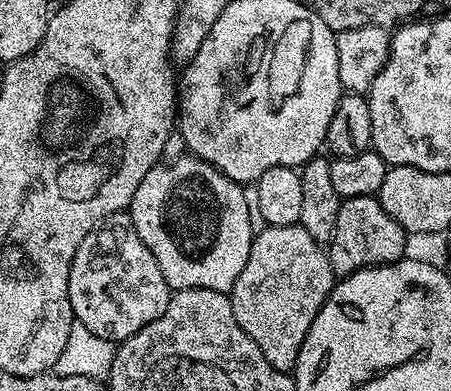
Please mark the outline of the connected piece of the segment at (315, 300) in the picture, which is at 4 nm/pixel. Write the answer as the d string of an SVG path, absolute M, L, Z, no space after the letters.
M263 225L252 240L248 260L244 260L244 272L236 276L234 286L228 291L236 324L240 324L240 328L244 328L244 332L248 332L252 340L256 340L256 348L264 352L264 360L268 360L274 370L293 371L304 344L304 336L308 336L308 328L312 328L312 320L316 320L324 300L328 300L335 281L336 275L329 253L324 249L323 243L308 236L302 225Z

